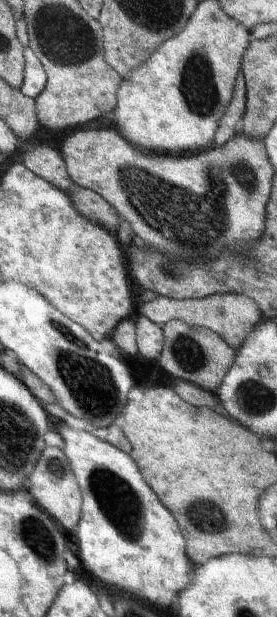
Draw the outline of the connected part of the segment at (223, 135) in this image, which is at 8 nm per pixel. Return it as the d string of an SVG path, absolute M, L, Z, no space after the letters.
M241 69L237 78L235 78L235 86L233 87L233 98L226 108L225 114L221 116L219 124L214 136L213 145L223 146L227 140L231 140L233 136L241 133L241 122L244 117L246 108L246 82Z

